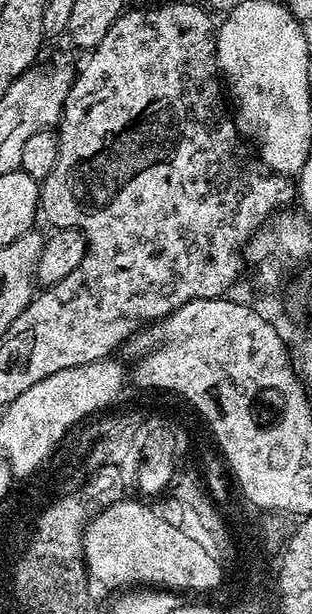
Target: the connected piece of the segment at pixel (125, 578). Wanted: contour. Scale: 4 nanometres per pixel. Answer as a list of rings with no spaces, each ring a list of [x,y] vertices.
[[[123,499],[116,501],[110,507],[106,507],[100,512],[97,517],[93,517],[84,527],[84,563],[88,566],[88,583],[89,591],[95,597],[101,597],[101,594],[106,594],[110,591],[124,591],[129,587],[159,587],[161,590],[185,591],[184,589],[216,589],[220,585],[220,580],[223,579],[224,573],[220,570],[220,565],[215,561],[216,557],[210,552],[203,542],[194,543],[189,536],[185,535],[179,527],[179,524],[167,521],[164,517],[159,517],[154,510],[148,505],[143,505],[140,501],[130,501]]]

